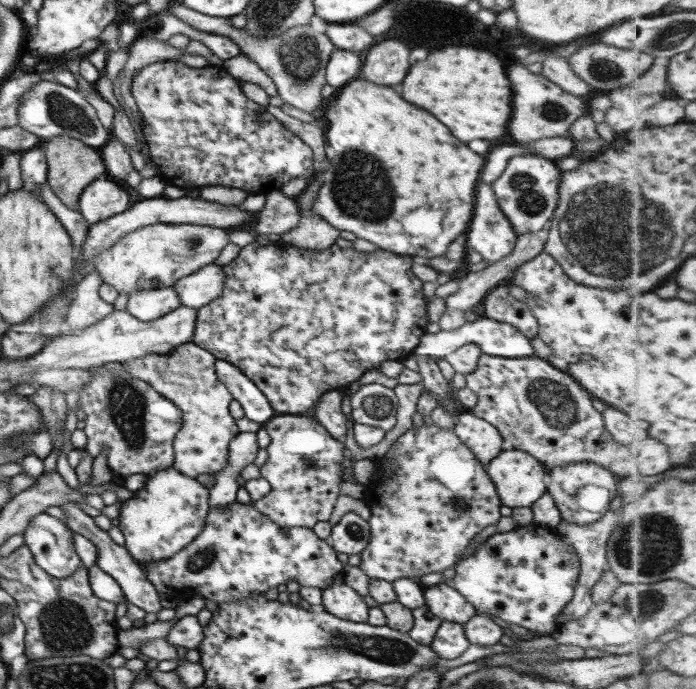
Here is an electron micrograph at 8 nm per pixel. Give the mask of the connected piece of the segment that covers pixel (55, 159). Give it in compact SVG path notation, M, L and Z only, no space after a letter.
M59 134L42 140L40 145L45 148L44 156L46 156L48 168L47 182L50 184L54 194L68 206L79 204L79 198L84 188L93 181L105 176L107 169L100 151L80 142L80 140Z

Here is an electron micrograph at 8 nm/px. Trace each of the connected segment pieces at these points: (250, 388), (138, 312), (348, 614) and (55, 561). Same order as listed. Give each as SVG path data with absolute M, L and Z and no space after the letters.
M216 360L215 373L218 380L226 385L234 400L237 400L245 416L254 422L264 424L276 414L264 393L237 366Z
M173 286L139 290L129 294L126 310L137 320L152 321L169 314L181 305Z
M343 582L330 584L321 592L320 608L352 622L367 622L369 617L369 607L363 596Z
M46 513L33 517L23 534L35 564L49 576L68 578L83 566L74 547L74 532L58 518Z

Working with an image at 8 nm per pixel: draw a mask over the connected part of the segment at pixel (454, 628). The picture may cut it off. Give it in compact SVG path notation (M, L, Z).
M442 621L431 647L441 658L458 658L468 647L463 624Z

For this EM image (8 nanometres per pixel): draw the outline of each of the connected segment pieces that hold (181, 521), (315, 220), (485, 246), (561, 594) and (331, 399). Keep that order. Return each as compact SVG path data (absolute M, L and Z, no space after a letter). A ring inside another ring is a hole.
M174 467L152 471L148 475L144 486L133 491L133 496L122 501L122 506L120 506L120 515L117 518L120 521L119 530L125 537L127 551L136 562L140 562L141 566L146 566L146 563L152 561L166 560L175 555L176 552L191 544L192 540L196 540L196 536L199 536L202 532L209 512L208 502L209 489L195 478L187 477Z
M301 214L299 225L281 235L282 242L306 250L330 248L339 239L340 230L317 214Z
M490 184L478 186L478 216L474 208L474 218L468 230L468 244L478 252L487 264L494 264L513 253L517 234L512 223L503 214Z
M531 523L524 527L518 526L511 532L496 533L486 538L486 541L479 544L473 553L464 555L457 562L456 576L449 583L470 604L473 604L476 615L498 616L508 624L551 635L560 627L557 623L559 614L574 596L580 568L579 556L572 545L562 542L555 530L548 530Z
M342 390L325 392L315 404L314 416L316 420L335 438L342 438L348 430L348 419L342 413Z

